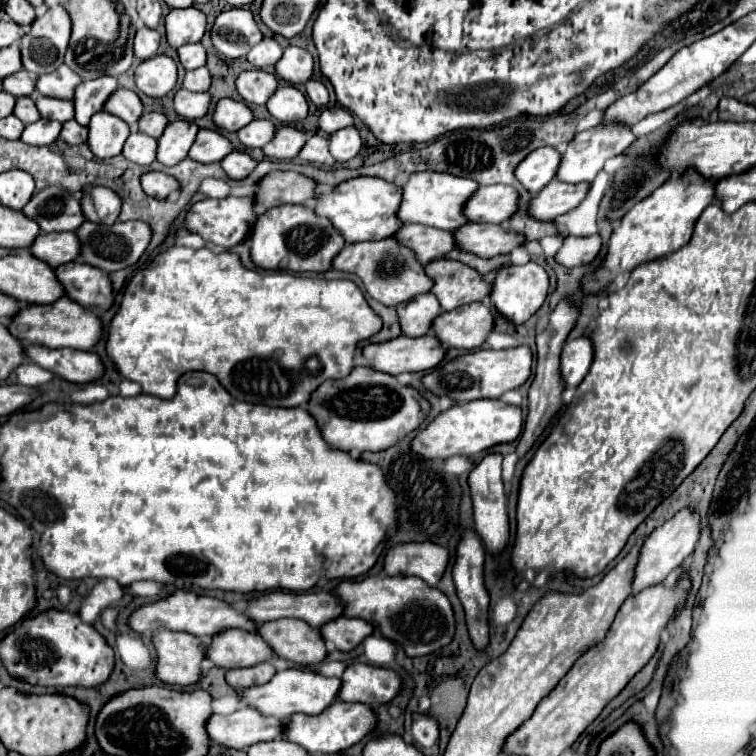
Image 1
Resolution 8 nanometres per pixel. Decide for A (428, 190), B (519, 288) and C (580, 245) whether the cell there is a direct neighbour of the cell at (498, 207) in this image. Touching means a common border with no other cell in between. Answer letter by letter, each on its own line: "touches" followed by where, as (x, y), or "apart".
A: touches (464, 203)
B: apart
C: apart

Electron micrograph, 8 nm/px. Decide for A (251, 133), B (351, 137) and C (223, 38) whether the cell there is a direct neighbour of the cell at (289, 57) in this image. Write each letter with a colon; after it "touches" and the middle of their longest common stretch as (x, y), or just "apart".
A: apart
B: apart
C: apart

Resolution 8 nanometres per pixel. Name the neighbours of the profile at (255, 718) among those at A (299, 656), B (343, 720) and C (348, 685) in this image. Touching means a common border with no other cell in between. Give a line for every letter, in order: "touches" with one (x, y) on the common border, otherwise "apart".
A: apart
B: touches (281, 729)
C: apart

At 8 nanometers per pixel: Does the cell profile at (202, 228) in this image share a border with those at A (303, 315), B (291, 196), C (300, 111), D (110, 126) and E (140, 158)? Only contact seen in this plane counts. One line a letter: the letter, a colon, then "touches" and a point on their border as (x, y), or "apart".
A: touches (216, 250)
B: touches (254, 207)
C: apart
D: apart
E: apart

